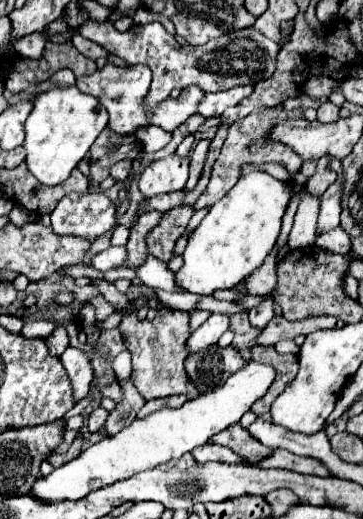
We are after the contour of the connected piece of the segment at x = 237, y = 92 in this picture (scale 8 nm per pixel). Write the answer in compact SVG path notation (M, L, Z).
M234 87L228 91L218 91L218 93L208 93L204 95L202 103L198 105L196 115L210 119L210 117L220 117L224 113L226 107L232 107L236 103L240 103L244 97L248 97L254 91L254 87Z

